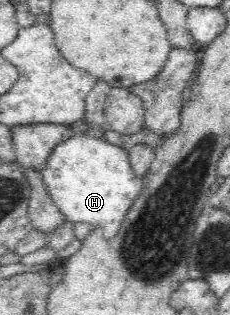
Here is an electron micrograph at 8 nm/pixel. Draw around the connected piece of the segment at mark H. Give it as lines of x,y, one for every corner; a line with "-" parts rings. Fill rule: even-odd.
74,132
74,135
60,141
53,148
41,173
50,198
65,220
72,224
88,225
92,230
99,228
107,240
118,236
126,213
129,213
143,187
143,180
134,174
130,166
129,151
111,144
105,138
90,137
80,132

